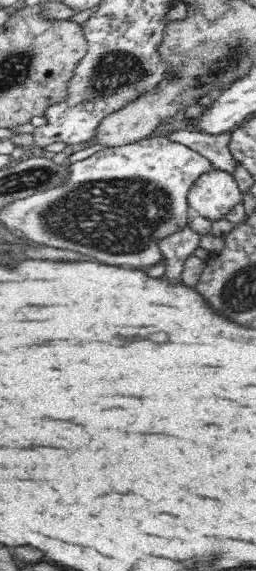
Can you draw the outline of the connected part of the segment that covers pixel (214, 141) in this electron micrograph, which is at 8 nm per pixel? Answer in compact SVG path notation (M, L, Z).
M179 130L171 133L169 136L169 139L172 141L182 144L205 157L214 168L233 173L237 162L230 151L230 138L231 130L217 136Z

